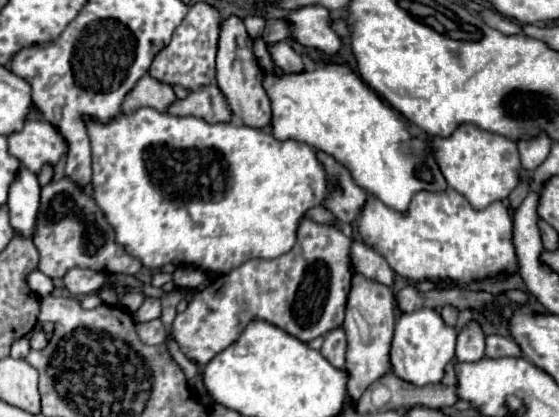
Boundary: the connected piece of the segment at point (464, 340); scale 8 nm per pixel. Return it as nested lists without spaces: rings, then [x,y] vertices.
[[[478,321],[466,323],[456,341],[456,359],[458,361],[476,361],[484,357],[484,333]]]

